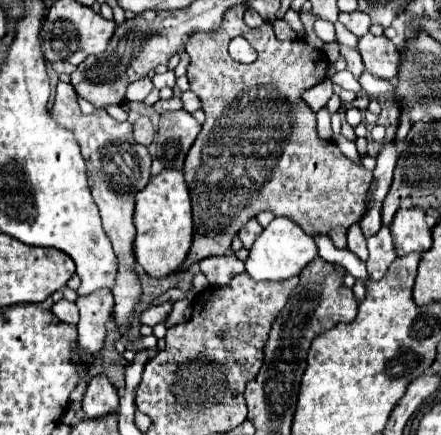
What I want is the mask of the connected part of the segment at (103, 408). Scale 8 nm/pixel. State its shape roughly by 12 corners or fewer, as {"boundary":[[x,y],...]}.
{"boundary":[[108,377],[88,381],[82,409],[88,419],[118,411]]}

